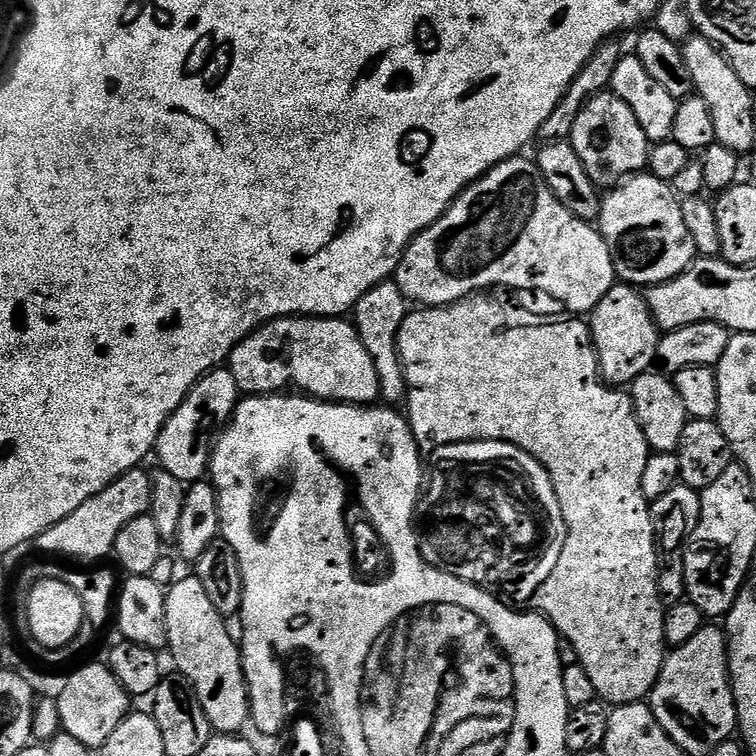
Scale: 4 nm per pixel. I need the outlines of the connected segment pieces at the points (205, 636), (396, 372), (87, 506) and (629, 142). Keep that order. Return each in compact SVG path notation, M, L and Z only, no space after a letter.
M188 574L185 580L177 579L167 589L166 599L166 630L168 631L167 651L172 651L172 660L177 664L179 675L184 676L198 694L198 702L202 702L202 710L206 710L206 718L212 723L213 729L220 734L236 734L240 727L250 720L248 702L248 683L244 681L244 667L240 661L240 649L237 641L232 640L228 633L225 617L214 610L214 602L206 598L206 590L202 590L202 582L194 574Z
M391 279L374 286L374 290L366 290L366 294L358 298L355 308L350 313L362 346L366 346L370 358L374 358L374 370L378 370L380 383L380 400L388 406L399 405L399 400L401 403L408 395L408 383L404 377L404 367L398 350L398 334L409 311L410 301L402 294L395 279Z
M143 467L132 468L122 474L106 490L94 494L74 514L66 514L62 522L50 526L41 536L36 537L35 547L44 552L57 552L57 557L71 558L76 562L95 562L109 559L115 553L116 539L126 526L126 522L134 522L134 518L145 515L152 507L152 477Z
M611 90L599 92L586 106L582 106L582 114L574 121L570 142L582 158L586 166L586 174L601 190L611 190L624 183L625 180L643 173L648 166L650 142L646 138L646 130L638 126L638 118L634 118L634 110L622 102Z

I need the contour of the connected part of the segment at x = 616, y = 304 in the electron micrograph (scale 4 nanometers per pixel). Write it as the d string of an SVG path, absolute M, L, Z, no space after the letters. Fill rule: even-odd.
M623 282L613 284L606 298L602 298L602 302L598 302L598 306L592 309L590 327L600 363L600 375L609 385L631 385L632 381L657 363L662 333L639 287Z

